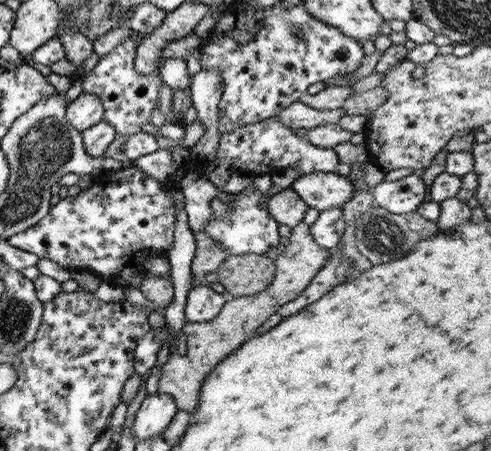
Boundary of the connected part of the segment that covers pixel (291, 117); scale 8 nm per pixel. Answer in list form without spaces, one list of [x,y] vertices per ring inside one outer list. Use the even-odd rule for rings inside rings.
[[[300,101],[293,102],[283,111],[277,112],[275,118],[277,122],[281,122],[283,126],[291,128],[313,129],[321,125],[337,123],[341,116],[344,116],[343,108],[331,110],[331,112],[319,112],[301,103]]]

